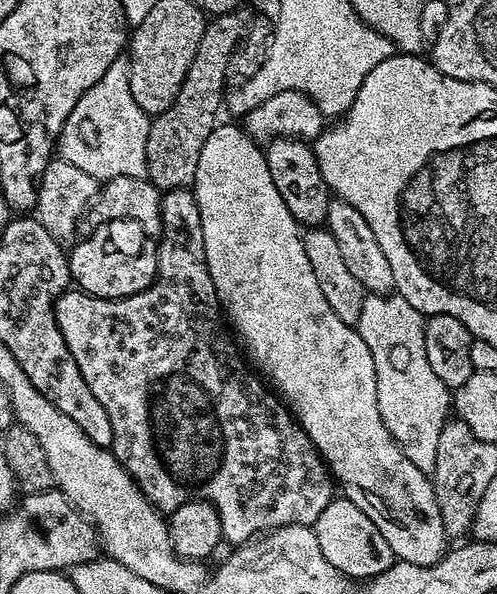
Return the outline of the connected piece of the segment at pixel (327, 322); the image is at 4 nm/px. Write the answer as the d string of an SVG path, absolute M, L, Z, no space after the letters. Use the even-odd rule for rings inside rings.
M219 123L204 142L204 150L200 150L200 163L196 166L196 178L192 191L200 210L200 226L204 226L204 254L208 262L208 274L212 274L212 282L216 286L218 300L222 303L222 311L228 317L249 363L269 381L273 391L293 412L294 419L308 434L310 441L317 445L318 453L325 460L341 495L354 502L375 523L395 557L404 562L412 562L416 566L436 563L448 551L448 537L444 530L444 522L440 518L440 506L436 502L433 479L416 466L412 466L412 462L408 462L408 458L403 454L401 446L395 442L392 434L388 434L388 428L384 426L384 418L380 418L380 406L376 402L376 366L372 362L372 350L368 350L368 342L360 338L355 325L340 322L340 318L332 314L332 306L328 306L328 298L324 298L324 293L320 290L320 282L316 282L316 274L312 274L312 266L308 263L308 254L304 250L300 226L292 218L288 206L284 206L284 198L280 198L280 190L276 190L276 182L272 182L272 174L268 174L265 151L251 140L239 125L237 128L234 124Z

